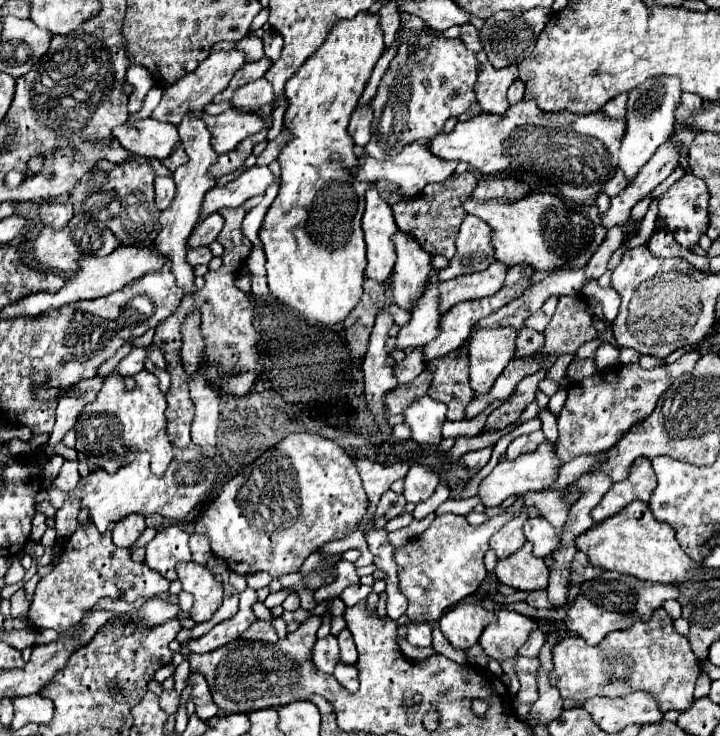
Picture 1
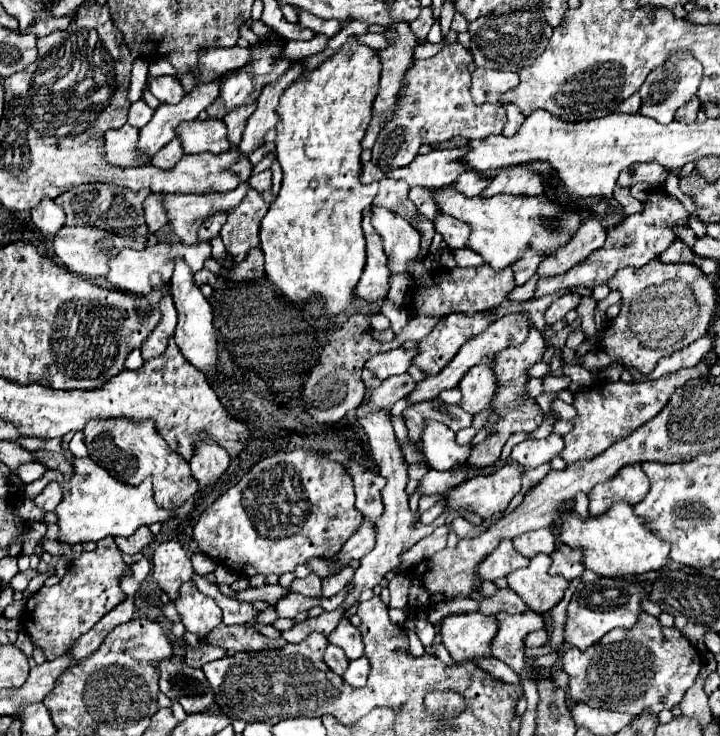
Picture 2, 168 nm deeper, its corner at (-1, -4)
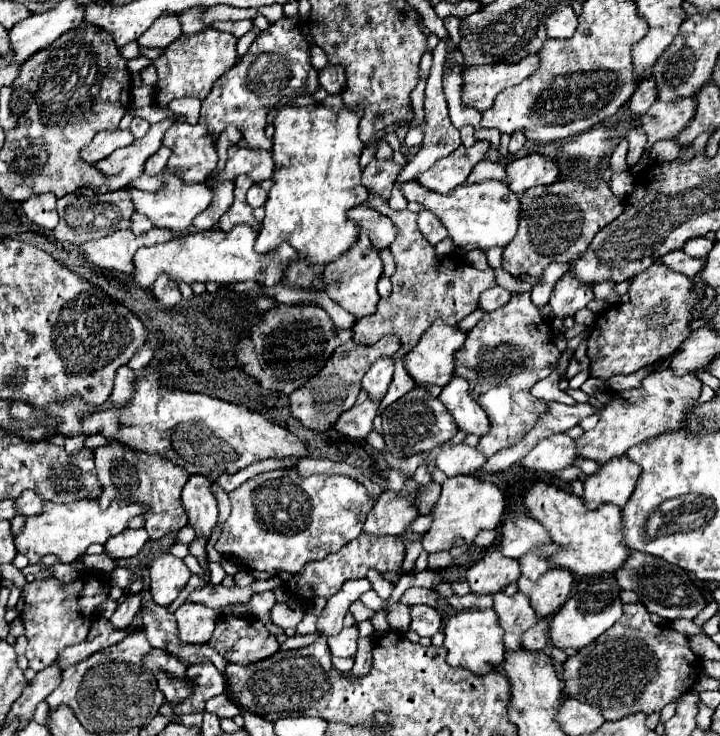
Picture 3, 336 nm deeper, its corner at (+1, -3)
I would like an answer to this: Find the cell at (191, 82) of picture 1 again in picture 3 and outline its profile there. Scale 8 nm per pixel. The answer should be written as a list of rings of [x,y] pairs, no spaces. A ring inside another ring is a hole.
[[[178,115],[164,117],[162,121],[150,125],[148,133],[142,139],[136,139],[132,145],[116,149],[110,157],[98,161],[96,169],[106,173],[110,177],[110,181],[106,181],[106,185],[102,185],[100,189],[98,187],[92,187],[92,189],[98,193],[104,193],[104,191],[114,191],[114,189],[126,187],[134,177],[138,177],[138,173],[144,171],[146,159],[150,159],[160,149],[164,131],[176,121],[178,121]]]

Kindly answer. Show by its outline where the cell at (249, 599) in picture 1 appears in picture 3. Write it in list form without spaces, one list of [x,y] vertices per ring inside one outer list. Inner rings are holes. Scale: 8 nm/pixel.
[[[210,661],[188,665],[188,673],[186,675],[196,683],[196,689],[186,701],[182,701],[178,705],[164,703],[160,713],[166,713],[166,717],[176,717],[176,715],[182,715],[182,713],[200,713],[204,703],[210,697],[224,693],[222,673]]]

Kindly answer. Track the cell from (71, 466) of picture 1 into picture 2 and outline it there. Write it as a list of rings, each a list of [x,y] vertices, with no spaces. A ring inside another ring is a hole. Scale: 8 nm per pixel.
[[[50,482],[50,484],[34,498],[34,504],[36,504],[38,508],[46,510],[46,512],[52,512],[52,510],[58,506],[60,498],[62,498],[62,488],[60,488],[60,484],[58,484],[58,482]]]

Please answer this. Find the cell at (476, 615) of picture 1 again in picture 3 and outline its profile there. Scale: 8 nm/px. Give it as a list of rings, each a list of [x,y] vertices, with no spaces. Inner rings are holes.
[[[474,609],[474,611],[460,611],[444,627],[444,647],[448,649],[446,661],[452,667],[464,667],[470,669],[472,673],[484,675],[492,669],[498,669],[504,663],[504,645],[502,645],[502,635],[504,629],[498,623],[498,617],[494,609]]]

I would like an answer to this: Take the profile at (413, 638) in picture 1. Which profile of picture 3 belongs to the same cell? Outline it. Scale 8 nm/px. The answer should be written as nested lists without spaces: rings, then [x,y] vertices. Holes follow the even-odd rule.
[[[414,605],[412,607],[412,623],[410,623],[410,629],[416,631],[420,637],[432,637],[434,633],[440,631],[440,615],[434,607],[428,607],[428,605]]]

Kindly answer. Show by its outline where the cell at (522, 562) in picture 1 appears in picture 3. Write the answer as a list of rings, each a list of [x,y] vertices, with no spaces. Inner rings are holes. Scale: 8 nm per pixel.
[[[550,567],[536,581],[520,577],[518,591],[530,597],[530,605],[538,613],[538,617],[548,617],[568,601],[572,583],[574,577],[570,571],[560,567]]]

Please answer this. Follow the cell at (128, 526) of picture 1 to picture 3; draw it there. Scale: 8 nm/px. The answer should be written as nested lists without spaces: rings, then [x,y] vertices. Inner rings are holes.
[[[126,529],[114,537],[110,537],[110,541],[106,541],[106,553],[110,553],[114,559],[122,559],[122,557],[134,557],[144,543],[148,541],[148,533],[146,529]]]

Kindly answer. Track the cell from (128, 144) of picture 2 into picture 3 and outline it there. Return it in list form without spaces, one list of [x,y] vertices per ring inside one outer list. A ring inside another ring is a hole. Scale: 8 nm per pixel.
[[[118,129],[118,131],[102,131],[98,133],[92,143],[82,149],[82,159],[88,163],[98,163],[102,157],[108,157],[120,147],[126,147],[134,141],[134,135],[130,129]]]

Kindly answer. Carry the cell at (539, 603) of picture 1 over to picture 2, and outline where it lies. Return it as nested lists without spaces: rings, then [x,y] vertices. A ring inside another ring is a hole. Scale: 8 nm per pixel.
[[[506,588],[506,590],[498,590],[494,596],[490,598],[484,598],[480,602],[480,612],[484,612],[486,616],[488,614],[498,614],[498,612],[510,612],[510,614],[520,614],[520,612],[526,612],[528,606],[516,596],[514,590]]]

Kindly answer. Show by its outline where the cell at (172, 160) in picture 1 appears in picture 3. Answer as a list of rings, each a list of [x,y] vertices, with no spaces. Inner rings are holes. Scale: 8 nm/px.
[[[162,145],[162,149],[158,149],[158,153],[154,157],[150,157],[150,161],[146,161],[146,169],[144,171],[146,173],[158,173],[158,169],[164,169],[166,167],[170,155],[172,155],[172,149]]]

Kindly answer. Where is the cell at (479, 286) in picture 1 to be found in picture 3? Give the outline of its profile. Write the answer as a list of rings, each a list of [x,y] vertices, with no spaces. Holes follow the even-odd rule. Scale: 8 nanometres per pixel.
[[[394,333],[382,337],[374,345],[360,345],[360,343],[356,345],[354,339],[340,345],[330,355],[330,359],[326,361],[326,365],[320,369],[320,373],[316,377],[312,377],[304,387],[290,393],[292,417],[296,417],[308,429],[316,429],[316,431],[330,429],[336,423],[336,419],[340,417],[340,413],[350,409],[356,403],[358,391],[360,391],[360,379],[364,377],[366,367],[370,367],[372,361],[376,361],[382,355],[396,353],[400,347],[402,347],[402,341]]]

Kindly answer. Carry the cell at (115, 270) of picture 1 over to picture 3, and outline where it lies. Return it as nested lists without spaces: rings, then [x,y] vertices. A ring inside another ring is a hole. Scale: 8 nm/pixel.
[[[236,225],[230,233],[224,231],[198,231],[198,233],[190,233],[184,237],[176,237],[168,243],[160,243],[154,247],[142,247],[136,251],[134,255],[134,269],[130,271],[134,283],[146,291],[150,291],[154,287],[154,281],[166,273],[176,285],[186,283],[192,285],[196,281],[208,283],[208,281],[216,281],[218,285],[232,285],[238,281],[256,281],[260,285],[276,285],[278,281],[282,281],[282,271],[284,265],[290,259],[296,259],[298,253],[282,243],[280,249],[276,249],[274,253],[268,253],[268,257],[260,257],[260,253],[254,251],[254,241],[256,241],[256,231],[248,229],[248,225]]]

